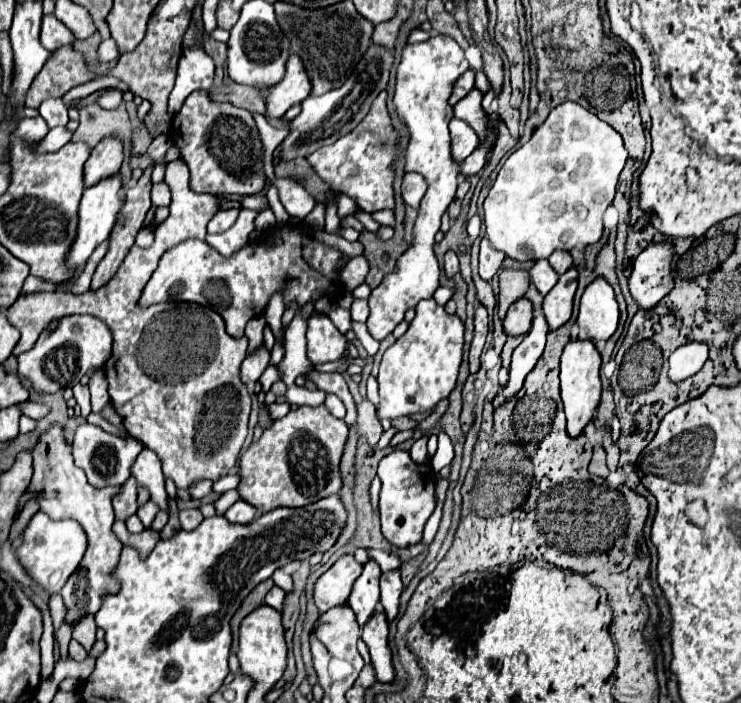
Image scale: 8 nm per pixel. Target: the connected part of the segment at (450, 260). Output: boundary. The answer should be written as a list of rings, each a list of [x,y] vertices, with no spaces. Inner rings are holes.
[[[448,250],[446,256],[444,256],[444,272],[446,272],[448,276],[454,276],[454,274],[458,272],[458,256],[456,256],[456,252],[452,252],[452,250]]]

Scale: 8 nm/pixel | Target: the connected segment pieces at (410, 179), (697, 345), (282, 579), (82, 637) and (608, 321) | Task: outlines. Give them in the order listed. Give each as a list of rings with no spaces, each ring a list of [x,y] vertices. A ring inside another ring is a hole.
[[[414,172],[404,174],[404,180],[402,180],[402,198],[412,208],[418,208],[426,188],[428,188],[428,184],[426,184],[426,180],[420,174],[414,174]]]
[[[690,342],[670,354],[670,382],[682,382],[696,374],[706,362],[708,346],[702,342]]]
[[[278,568],[274,574],[272,574],[272,580],[276,586],[280,586],[284,592],[290,592],[292,590],[292,578],[284,572],[284,568]]]
[[[82,616],[78,620],[78,626],[72,626],[72,638],[76,638],[86,650],[92,648],[94,640],[96,640],[96,622],[94,616]]]
[[[598,276],[592,284],[586,286],[580,300],[578,314],[580,334],[578,338],[592,338],[594,342],[608,340],[618,326],[618,302],[614,298],[612,286],[604,276]]]

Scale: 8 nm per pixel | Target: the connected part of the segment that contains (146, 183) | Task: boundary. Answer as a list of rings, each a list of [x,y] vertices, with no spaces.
[[[150,164],[144,174],[140,176],[138,184],[134,188],[128,190],[126,194],[126,200],[124,200],[124,206],[120,208],[118,212],[118,218],[116,218],[116,224],[112,228],[112,234],[108,238],[108,252],[106,256],[102,258],[102,262],[98,264],[96,272],[94,272],[94,278],[92,278],[92,290],[100,288],[102,284],[106,284],[112,274],[118,270],[120,262],[124,260],[126,252],[132,248],[134,244],[134,238],[144,222],[144,216],[150,208],[150,192],[152,192],[152,170],[154,170],[154,164]]]

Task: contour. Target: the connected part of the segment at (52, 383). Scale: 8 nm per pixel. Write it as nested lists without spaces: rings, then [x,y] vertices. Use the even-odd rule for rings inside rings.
[[[62,316],[52,320],[40,334],[36,344],[18,356],[18,374],[32,382],[32,388],[44,394],[54,394],[66,386],[80,382],[92,368],[104,366],[112,352],[112,334],[108,326],[94,316]]]

